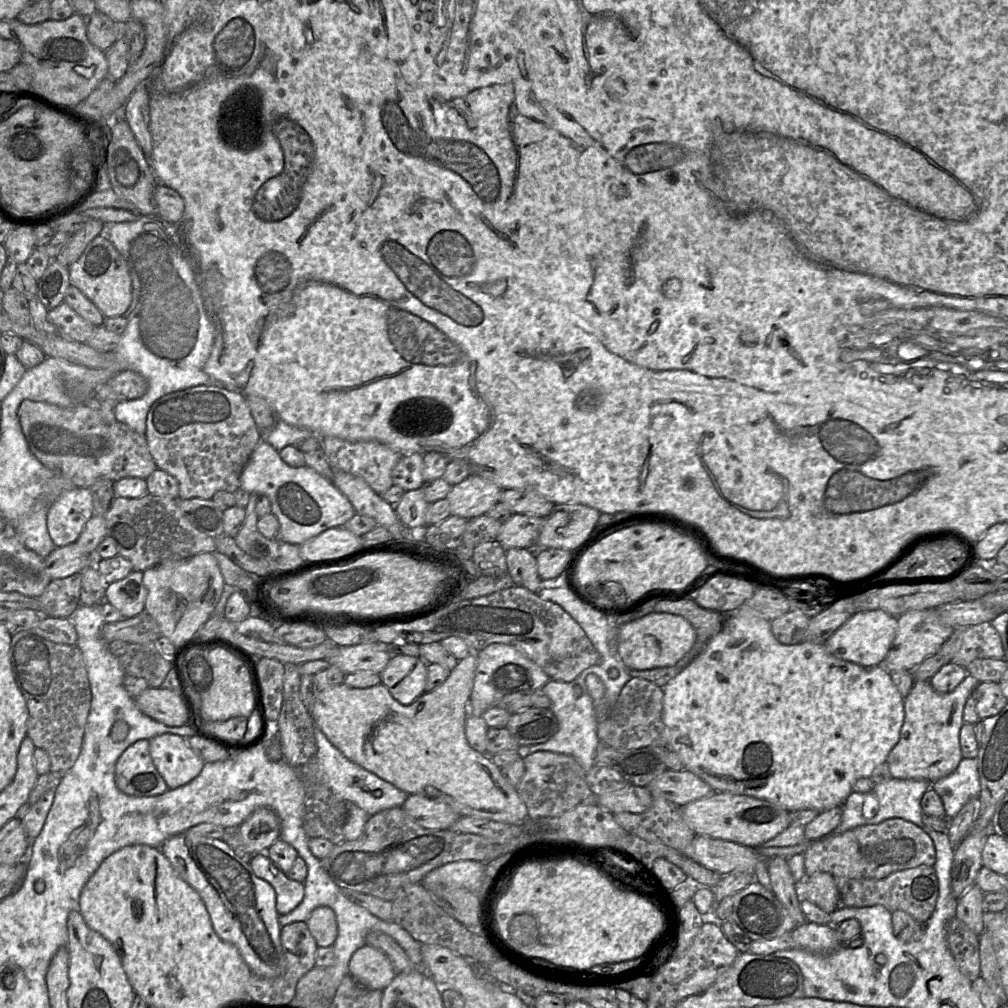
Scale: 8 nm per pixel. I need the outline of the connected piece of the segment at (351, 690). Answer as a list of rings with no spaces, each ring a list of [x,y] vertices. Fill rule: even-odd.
[[[471,652],[466,658],[458,661],[440,686],[423,693],[410,704],[401,704],[395,700],[381,682],[367,688],[355,688],[341,683],[318,692],[311,716],[316,727],[346,758],[408,795],[417,794],[442,800],[459,816],[522,824],[527,819],[528,813],[516,787],[507,782],[491,757],[474,750],[465,736],[468,699],[477,667],[476,653],[478,652]]]

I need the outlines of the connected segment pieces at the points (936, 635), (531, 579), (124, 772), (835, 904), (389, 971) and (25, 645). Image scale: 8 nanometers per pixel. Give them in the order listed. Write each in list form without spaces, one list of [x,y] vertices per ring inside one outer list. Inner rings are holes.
[[[935,609],[908,611],[897,617],[897,631],[882,665],[888,671],[913,671],[927,657],[936,653],[955,628],[940,621]]]
[[[511,548],[506,551],[507,573],[515,585],[537,593],[544,587],[544,581],[537,570],[535,548]]]
[[[140,739],[130,745],[115,766],[115,783],[123,793],[150,797],[165,793],[169,787],[150,755],[150,740]]]
[[[818,872],[795,882],[799,902],[808,900],[828,914],[840,906],[838,885],[827,872]]]
[[[368,944],[354,952],[348,969],[349,974],[364,986],[380,990],[384,990],[397,974],[387,955]]]
[[[12,630],[10,662],[28,708],[27,737],[50,757],[50,771],[65,775],[80,755],[92,692],[77,645],[57,644],[28,630]]]

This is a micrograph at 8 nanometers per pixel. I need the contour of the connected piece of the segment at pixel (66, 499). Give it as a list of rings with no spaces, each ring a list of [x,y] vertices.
[[[75,487],[63,492],[48,506],[47,530],[56,547],[75,543],[85,524],[93,516],[89,488]]]

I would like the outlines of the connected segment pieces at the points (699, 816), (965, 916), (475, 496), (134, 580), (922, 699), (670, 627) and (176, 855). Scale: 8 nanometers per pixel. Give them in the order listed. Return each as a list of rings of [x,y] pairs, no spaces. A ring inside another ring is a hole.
[[[724,791],[691,801],[681,808],[682,816],[696,835],[705,835],[758,848],[791,825],[790,811],[767,800]]]
[[[973,884],[958,899],[956,910],[956,917],[979,936],[984,930],[983,899],[984,892],[977,885]]]
[[[471,474],[452,486],[446,499],[451,513],[467,520],[484,514],[500,502],[502,489],[481,476]]]
[[[135,569],[125,578],[108,584],[105,591],[105,602],[113,605],[123,618],[132,618],[142,613],[146,597],[143,572]]]
[[[968,674],[950,693],[935,691],[929,681],[915,681],[904,699],[905,718],[900,739],[890,751],[886,762],[891,775],[897,779],[927,780],[930,783],[952,774],[963,759],[960,746],[960,730],[967,699],[979,681]]]
[[[650,613],[637,620],[618,625],[615,652],[629,669],[647,670],[675,665],[693,647],[696,632],[682,616],[670,613]]]
[[[183,832],[170,837],[160,847],[174,869],[203,900],[216,934],[234,945],[253,974],[265,978],[280,976],[286,969],[286,958],[281,944],[281,926],[276,910],[276,894],[271,884],[257,877],[249,859],[239,855],[226,841]]]

